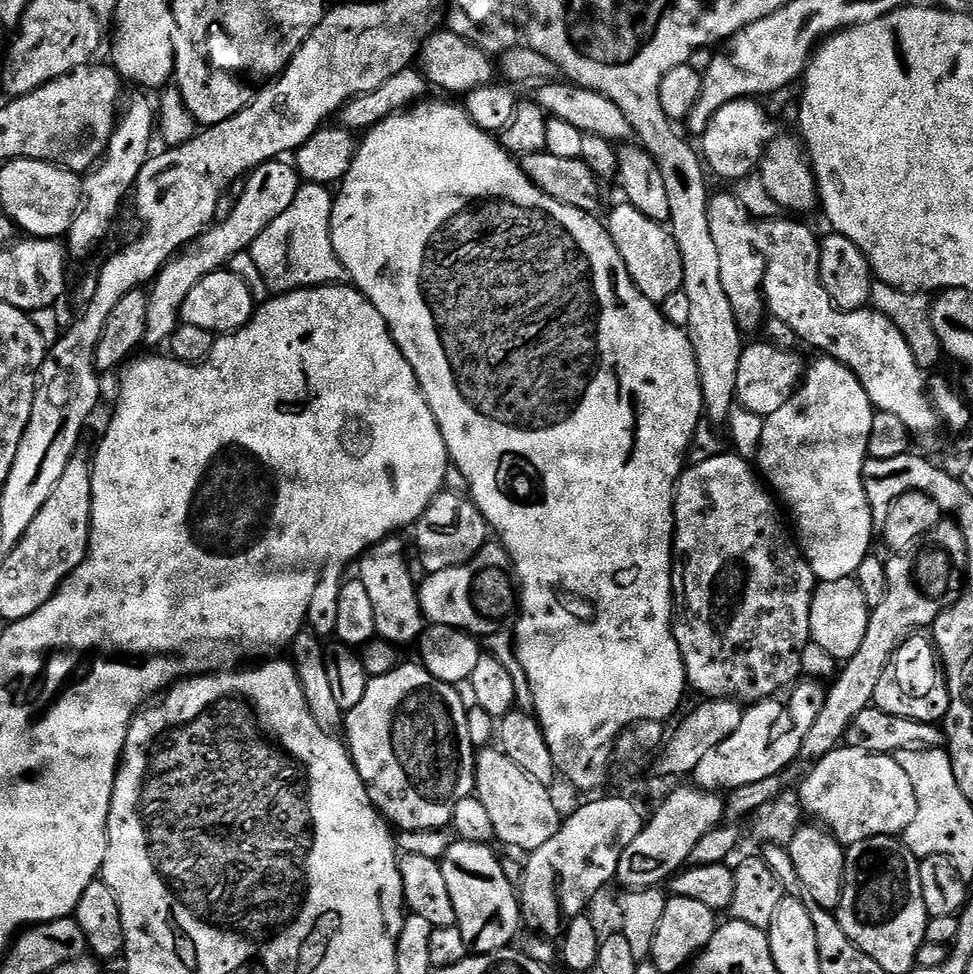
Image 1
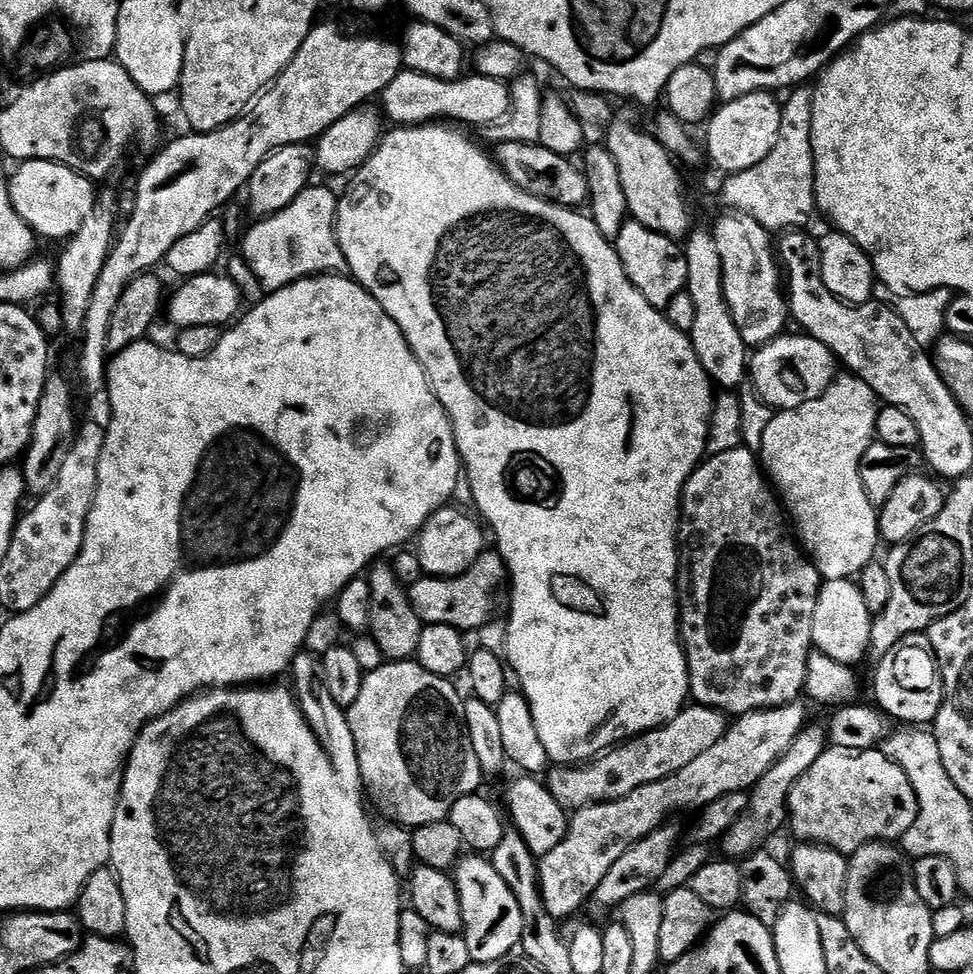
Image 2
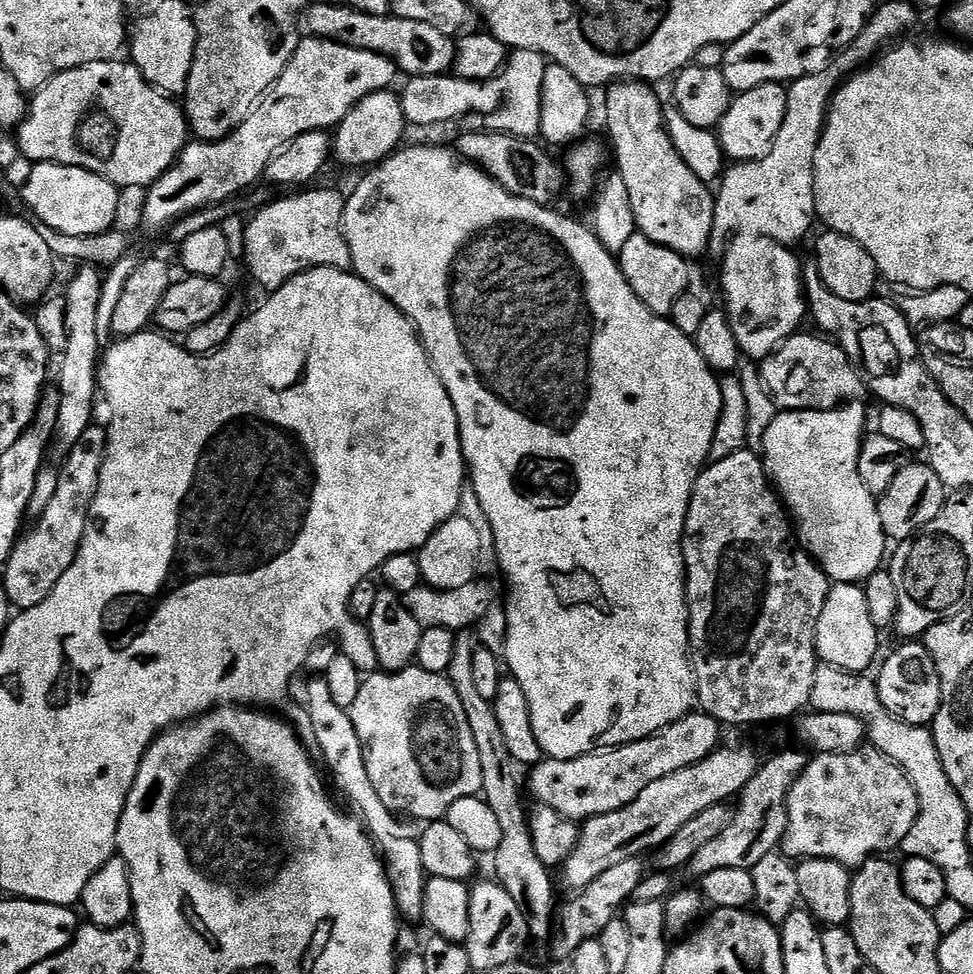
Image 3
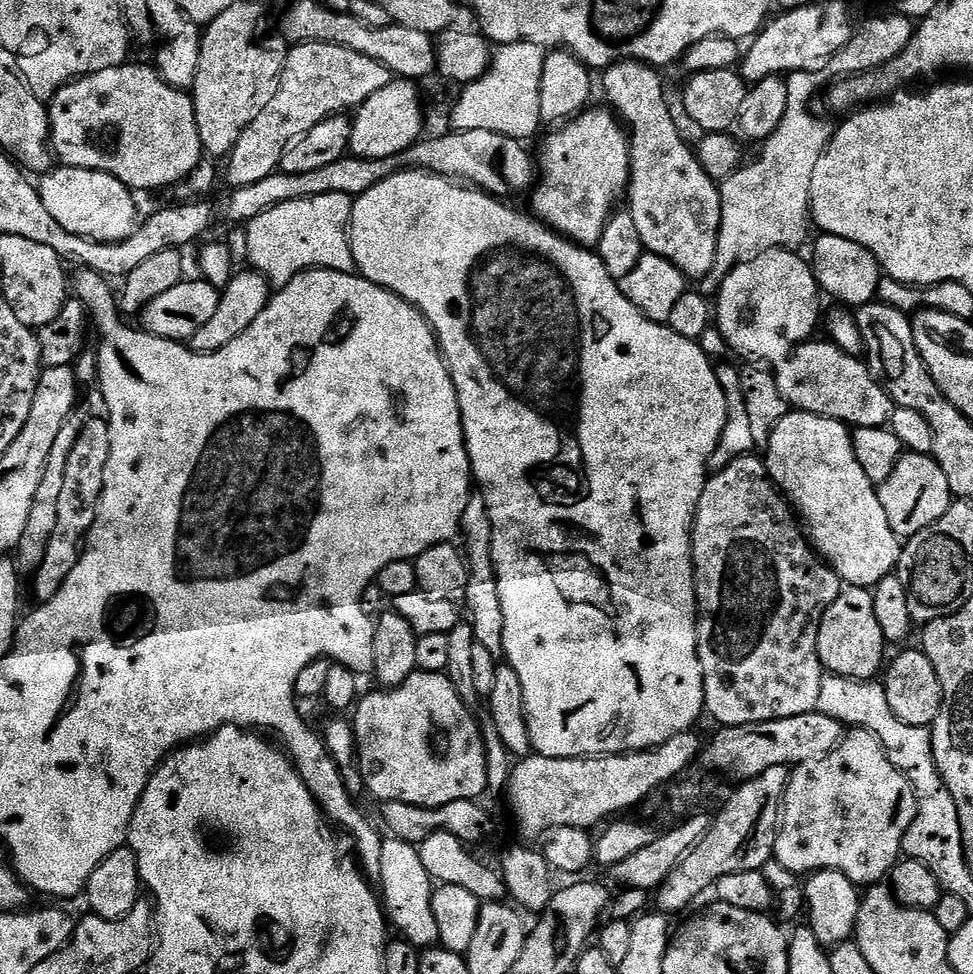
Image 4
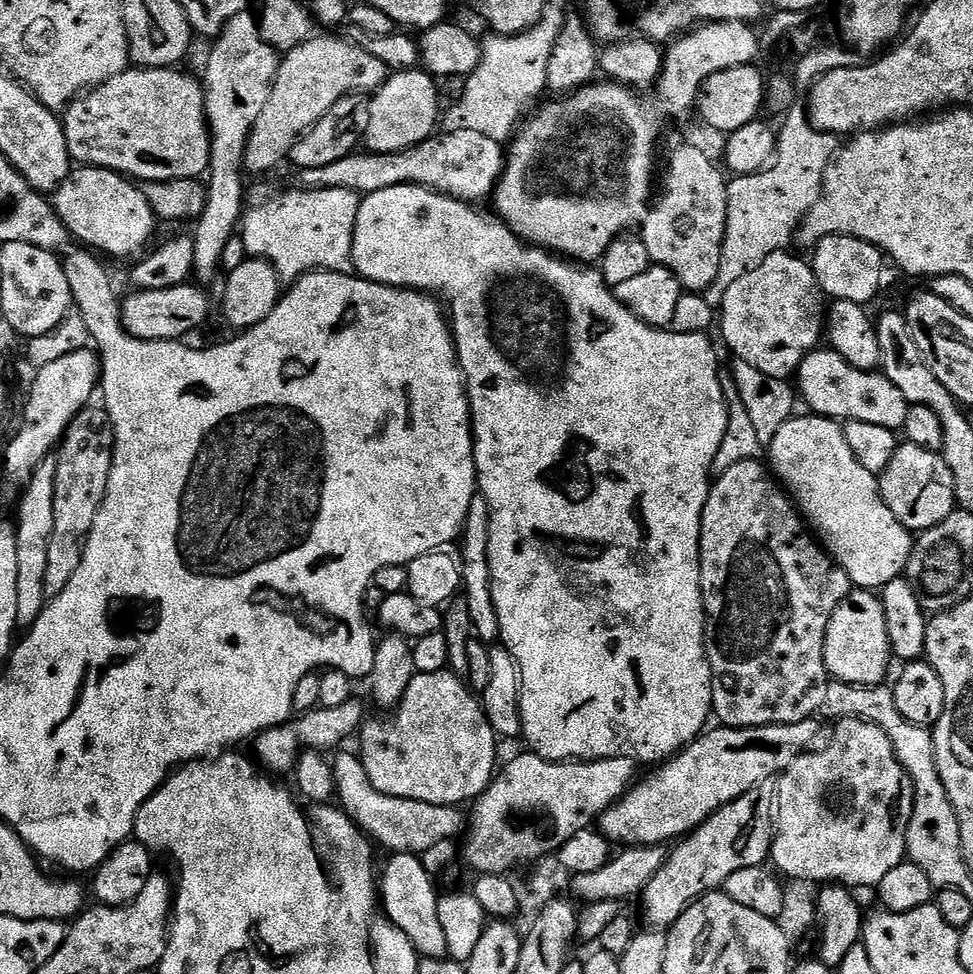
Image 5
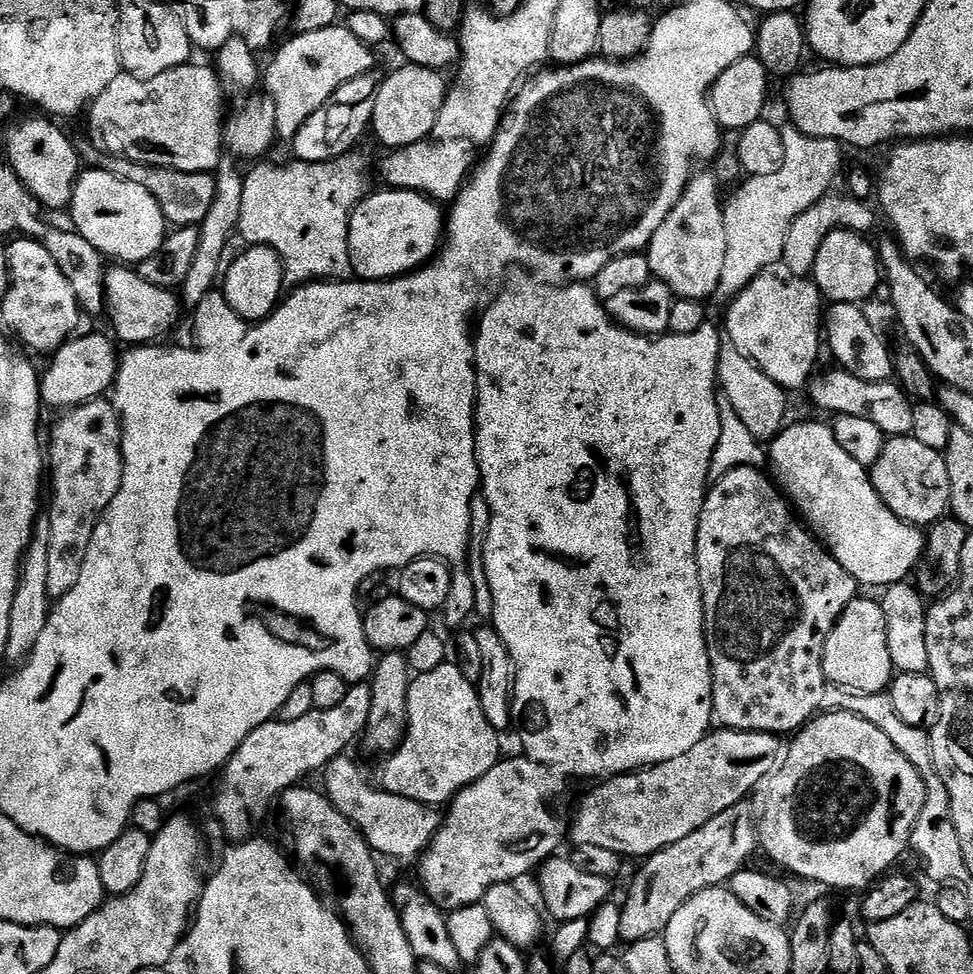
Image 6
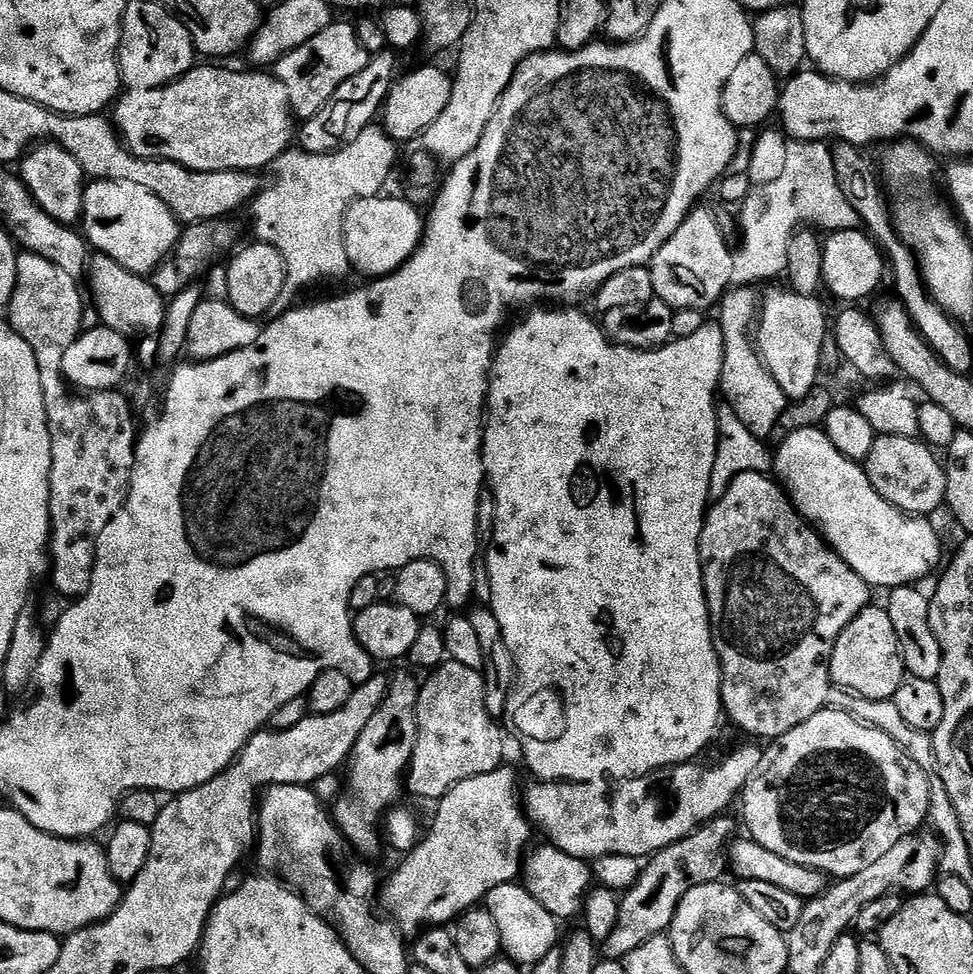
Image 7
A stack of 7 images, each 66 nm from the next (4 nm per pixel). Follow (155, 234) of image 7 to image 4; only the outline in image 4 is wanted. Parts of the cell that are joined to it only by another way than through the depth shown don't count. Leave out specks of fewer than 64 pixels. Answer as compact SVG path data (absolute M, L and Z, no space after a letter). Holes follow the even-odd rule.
M60 166L41 175L39 180L40 198L47 212L70 234L98 243L118 243L136 232L138 219L133 189L118 182L118 178L98 170Z

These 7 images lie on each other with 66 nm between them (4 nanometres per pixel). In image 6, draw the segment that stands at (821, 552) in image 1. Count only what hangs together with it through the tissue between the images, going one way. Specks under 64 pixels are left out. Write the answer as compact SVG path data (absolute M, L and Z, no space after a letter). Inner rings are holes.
M789 423L784 431L779 432L775 440L771 441L770 468L771 464L773 472L771 475L774 477L775 483L794 505L795 511L807 521L811 531L831 552L832 557L855 578L857 585L899 584L907 581L915 573L916 565L924 555L925 533L917 525L899 520L884 505L882 498L874 490L869 469L854 462L854 458L850 458L850 454L846 454L846 450L842 450L842 446L838 446L838 438L834 438L832 429L827 423Z

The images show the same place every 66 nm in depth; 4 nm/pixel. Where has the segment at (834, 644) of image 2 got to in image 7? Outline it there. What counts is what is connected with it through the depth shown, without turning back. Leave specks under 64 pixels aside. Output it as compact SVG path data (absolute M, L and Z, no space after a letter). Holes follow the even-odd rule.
M875 606L863 608L858 618L854 618L854 622L850 622L846 630L842 630L836 645L832 647L828 665L835 687L871 700L892 700L896 691L904 684L906 673L898 634L894 630L894 622L890 622L887 610Z

